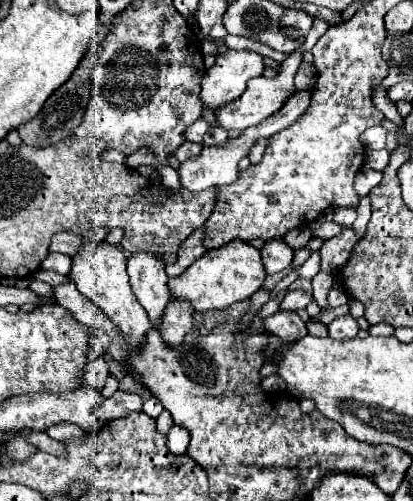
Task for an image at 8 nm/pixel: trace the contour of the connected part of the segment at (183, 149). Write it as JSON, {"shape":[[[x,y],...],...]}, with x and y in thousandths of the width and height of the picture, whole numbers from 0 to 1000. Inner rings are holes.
{"shape":[[[446,283],[431,299],[426,299],[426,315],[436,319],[436,323],[446,323],[446,319],[465,319],[475,307],[484,307],[484,299],[489,299],[489,287],[470,287],[470,283]]]}

